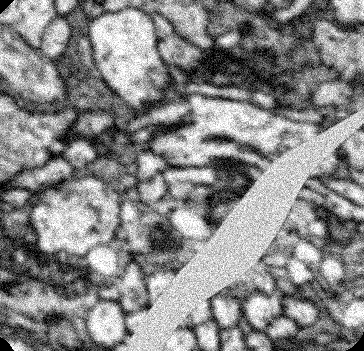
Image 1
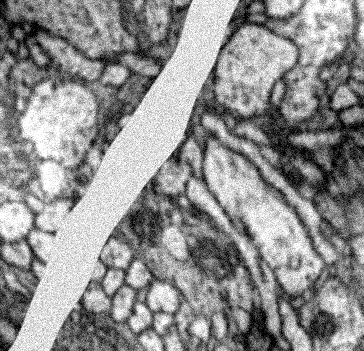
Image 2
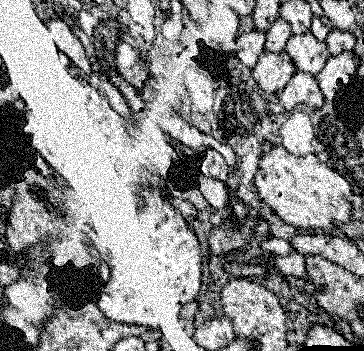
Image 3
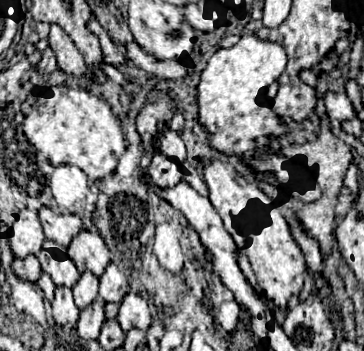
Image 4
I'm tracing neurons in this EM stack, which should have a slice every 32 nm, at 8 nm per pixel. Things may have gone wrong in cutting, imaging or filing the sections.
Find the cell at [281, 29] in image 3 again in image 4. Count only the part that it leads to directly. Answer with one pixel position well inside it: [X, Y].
[87, 288]

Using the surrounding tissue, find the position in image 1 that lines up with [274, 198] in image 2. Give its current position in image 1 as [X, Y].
[226, 104]

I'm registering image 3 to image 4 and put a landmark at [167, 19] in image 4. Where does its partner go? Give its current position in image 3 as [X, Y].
[246, 317]

